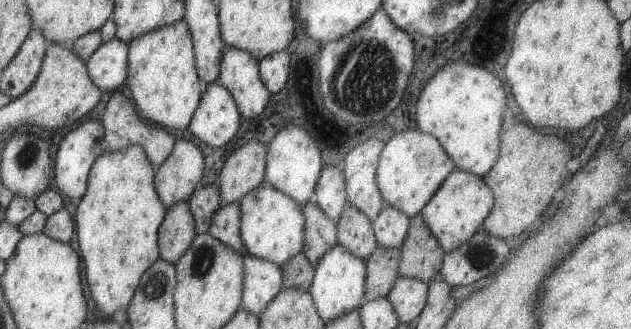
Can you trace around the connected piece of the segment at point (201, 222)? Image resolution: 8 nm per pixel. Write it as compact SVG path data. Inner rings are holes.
M214 183L201 185L187 203L194 215L197 232L205 233L209 229L212 215L222 203L221 192Z

